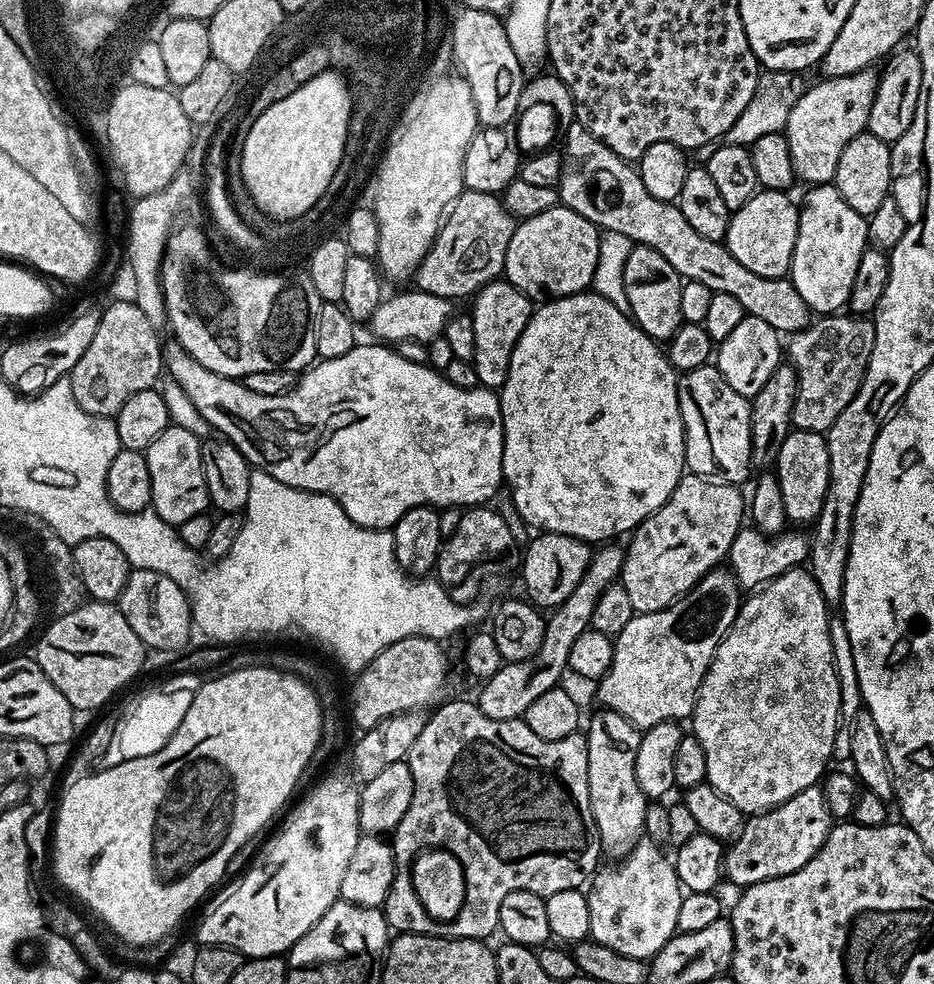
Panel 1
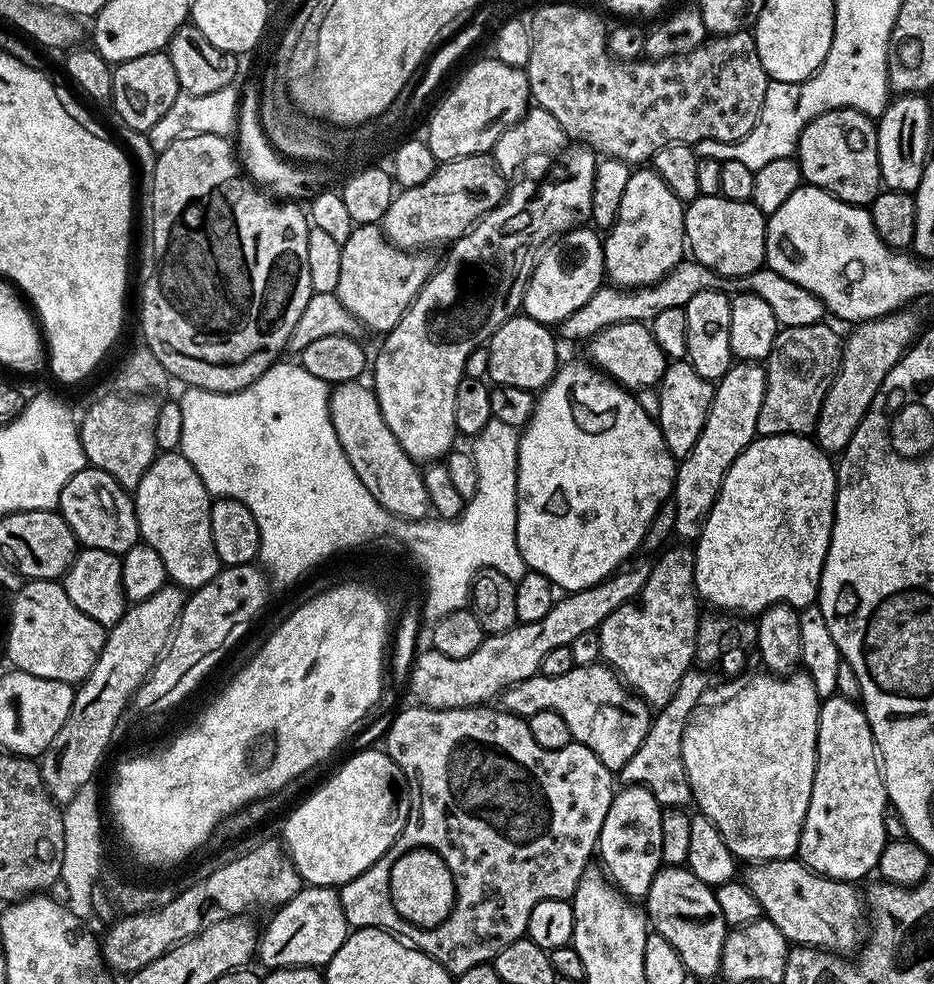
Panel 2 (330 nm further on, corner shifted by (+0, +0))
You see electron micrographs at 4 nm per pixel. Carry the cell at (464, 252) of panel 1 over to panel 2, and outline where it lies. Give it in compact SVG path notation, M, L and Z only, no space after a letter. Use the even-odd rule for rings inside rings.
M380 224L355 225L350 238L346 238L340 249L342 270L335 291L337 298L367 331L369 328L379 334L391 332L432 275L434 260L428 257L431 255L424 250L395 248Z

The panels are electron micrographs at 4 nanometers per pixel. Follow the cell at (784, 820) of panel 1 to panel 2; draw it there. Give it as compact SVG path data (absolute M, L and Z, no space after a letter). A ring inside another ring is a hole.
M839 694L825 699L820 706L818 718L818 746L816 747L816 769L814 786L810 790L810 806L800 835L798 859L806 867L831 880L857 882L863 876L877 871L880 855L888 843L884 811L890 807L888 792L884 789L884 774L880 757L876 751L874 734L863 707L855 700L848 700Z

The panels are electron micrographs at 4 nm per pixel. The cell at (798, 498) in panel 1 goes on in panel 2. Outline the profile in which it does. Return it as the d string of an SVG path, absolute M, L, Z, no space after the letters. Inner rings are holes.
M807 435L798 436L757 436L752 443L734 458L734 466L726 470L722 490L710 510L704 523L699 540L694 544L694 563L696 566L696 595L701 601L713 604L713 609L724 614L743 614L752 618L775 604L789 604L791 608L801 610L817 603L820 594L820 575L826 562L826 554L832 537L832 519L836 517L836 469L833 457L818 447L815 439Z

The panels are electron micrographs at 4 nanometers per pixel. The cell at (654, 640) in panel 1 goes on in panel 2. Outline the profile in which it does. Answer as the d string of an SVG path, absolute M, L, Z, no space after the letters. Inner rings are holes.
M603 662L576 666L566 674L557 676L537 674L526 678L500 693L498 704L503 711L525 718L538 714L538 710L554 710L558 714L562 714L562 718L566 718L566 726L570 726L573 741L594 750L594 754L602 762L602 766L613 770L624 768L626 762L630 762L630 758L634 755L634 750L638 750L638 746L642 746L642 738L646 738L654 715L653 709L645 704L639 696L629 691L620 677Z

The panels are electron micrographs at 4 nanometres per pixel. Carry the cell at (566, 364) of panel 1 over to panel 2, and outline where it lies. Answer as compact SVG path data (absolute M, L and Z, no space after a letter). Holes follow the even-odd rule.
M583 363L584 364L568 364L565 368L564 365L557 367L555 378L553 378L536 397L536 412L530 418L528 425L526 425L526 427L520 432L520 445L518 446L518 478L516 479L516 537L518 538L518 550L522 554L525 565L527 565L531 571L545 576L545 578L547 578L547 580L549 580L549 582L557 589L564 588L560 590L563 590L565 593L581 592L583 588L589 588L595 584L601 584L602 581L608 579L608 577L613 575L613 573L615 573L621 566L627 565L629 561L633 559L631 556L634 555L636 551L641 551L644 538L648 534L648 527L652 525L652 519L656 517L658 510L672 495L672 483L676 480L676 465L678 463L677 457L670 454L670 450L662 438L662 430L660 429L659 424L656 423L655 419L652 419L650 414L646 414L645 410L642 410L635 395L633 395L629 389L621 388L616 381L610 379L609 376L604 375L599 368L593 366L591 363Z

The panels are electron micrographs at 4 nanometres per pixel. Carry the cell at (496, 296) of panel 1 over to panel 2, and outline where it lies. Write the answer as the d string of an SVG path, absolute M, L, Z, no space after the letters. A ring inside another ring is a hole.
M523 314L511 316L502 322L502 326L498 326L486 345L490 358L487 379L493 385L518 386L518 390L539 393L556 376L556 344L557 337L549 325L539 324L534 318Z

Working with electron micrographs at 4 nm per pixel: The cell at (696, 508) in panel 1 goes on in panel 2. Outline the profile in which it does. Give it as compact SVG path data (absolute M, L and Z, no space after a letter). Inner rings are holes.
M688 546L680 547L684 548L669 547L663 553L665 556L652 564L652 572L646 578L646 586L642 586L640 593L630 602L618 606L618 610L614 610L610 618L601 622L598 629L603 663L645 704L656 710L664 708L670 698L674 698L678 682L690 671L696 659L696 631L702 615L701 609L696 609L696 566L693 549Z

